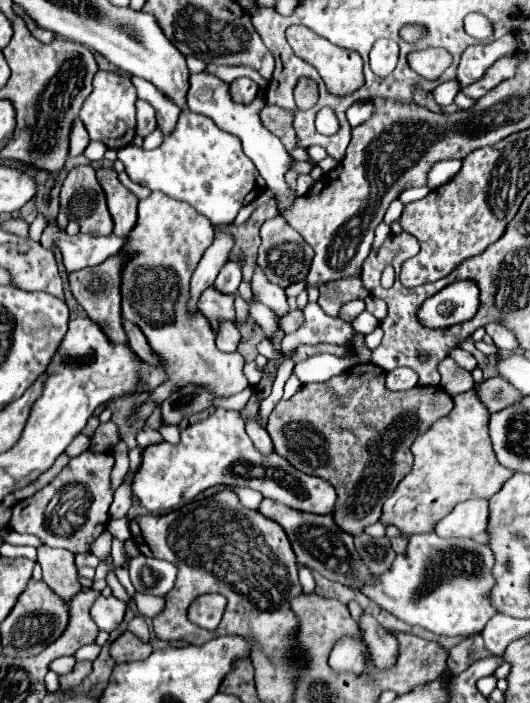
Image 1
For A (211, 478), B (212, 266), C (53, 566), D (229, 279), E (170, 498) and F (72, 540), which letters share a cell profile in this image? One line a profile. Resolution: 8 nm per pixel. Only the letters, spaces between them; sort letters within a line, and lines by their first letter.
A E
B
C
D
F

